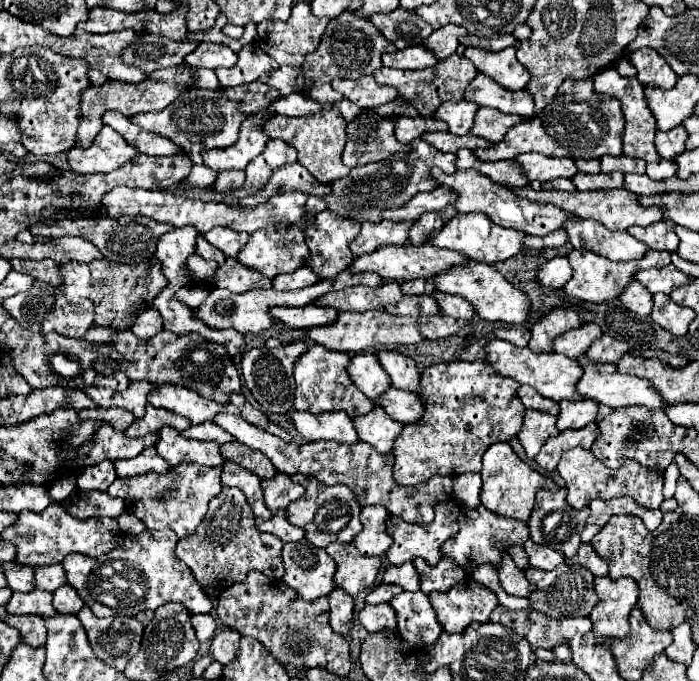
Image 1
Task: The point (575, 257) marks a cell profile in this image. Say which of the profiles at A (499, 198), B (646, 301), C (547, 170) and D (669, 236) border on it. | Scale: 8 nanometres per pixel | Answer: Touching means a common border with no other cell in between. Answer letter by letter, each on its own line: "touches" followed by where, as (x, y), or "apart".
A: apart
B: touches (627, 287)
C: apart
D: touches (660, 250)

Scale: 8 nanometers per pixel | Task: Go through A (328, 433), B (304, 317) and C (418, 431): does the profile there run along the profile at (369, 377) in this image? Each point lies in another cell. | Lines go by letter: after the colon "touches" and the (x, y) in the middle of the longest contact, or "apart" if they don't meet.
A: apart
B: apart
C: apart

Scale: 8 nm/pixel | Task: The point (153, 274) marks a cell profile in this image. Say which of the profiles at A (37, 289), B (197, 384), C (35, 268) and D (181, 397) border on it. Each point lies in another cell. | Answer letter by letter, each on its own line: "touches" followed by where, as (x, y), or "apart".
A: touches (80, 300)
B: touches (121, 330)
C: touches (60, 275)
D: apart

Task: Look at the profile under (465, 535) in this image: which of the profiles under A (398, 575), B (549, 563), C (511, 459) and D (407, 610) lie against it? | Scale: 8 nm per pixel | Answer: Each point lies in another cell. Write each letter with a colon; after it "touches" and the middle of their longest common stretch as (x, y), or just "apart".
A: apart
B: touches (525, 551)
C: touches (502, 515)
D: apart

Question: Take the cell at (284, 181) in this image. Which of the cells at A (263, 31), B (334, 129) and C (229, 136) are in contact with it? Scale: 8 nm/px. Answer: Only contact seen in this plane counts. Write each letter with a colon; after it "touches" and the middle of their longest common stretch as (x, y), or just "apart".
A: apart
B: touches (312, 174)
C: apart

